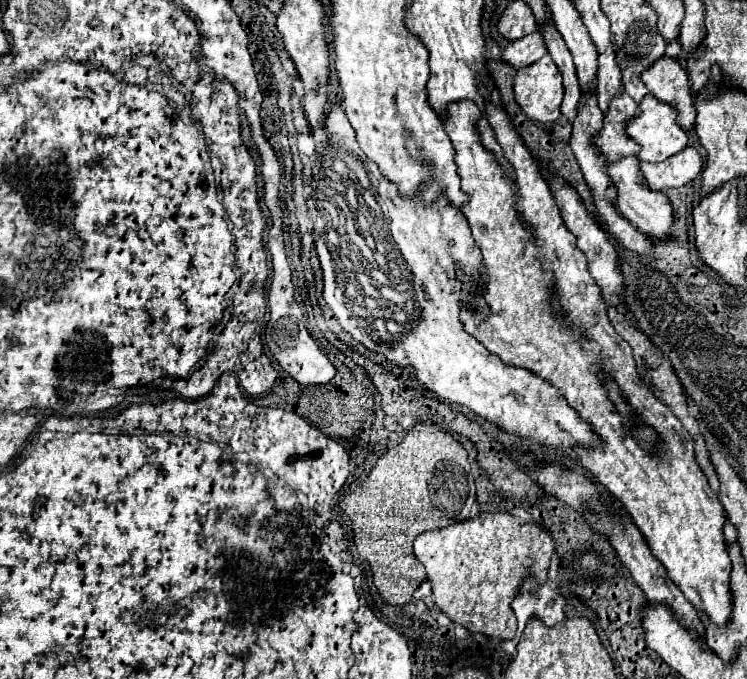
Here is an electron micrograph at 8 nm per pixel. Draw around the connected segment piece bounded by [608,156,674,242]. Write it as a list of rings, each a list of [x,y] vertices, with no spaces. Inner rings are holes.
[[[634,156],[622,158],[620,162],[608,162],[608,176],[618,186],[618,200],[616,200],[618,212],[650,238],[670,242],[670,230],[674,224],[672,202],[664,192],[652,192],[650,188],[644,188],[644,184],[640,184],[640,162]]]

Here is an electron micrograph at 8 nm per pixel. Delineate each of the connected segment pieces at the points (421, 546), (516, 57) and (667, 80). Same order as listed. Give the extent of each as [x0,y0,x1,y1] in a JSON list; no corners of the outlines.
[[414,512,556,638],[502,32,548,68],[642,56,696,130]]

